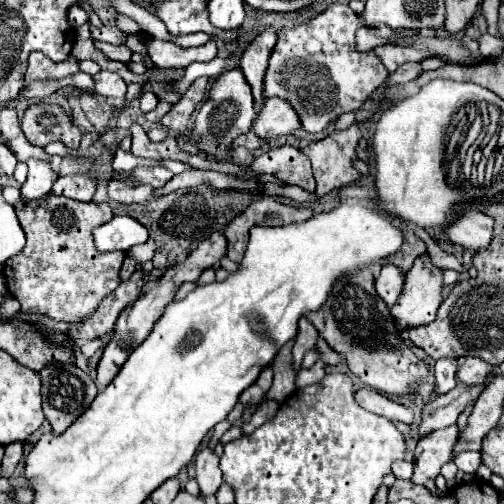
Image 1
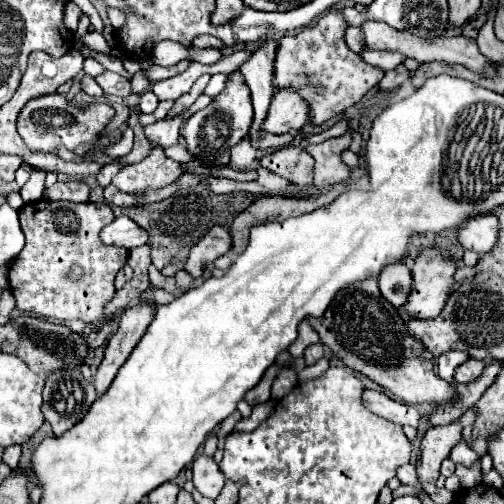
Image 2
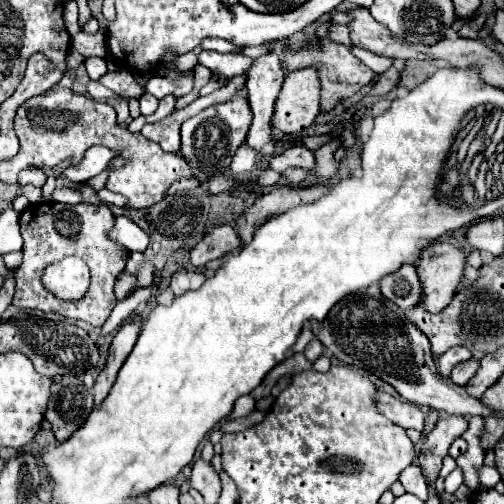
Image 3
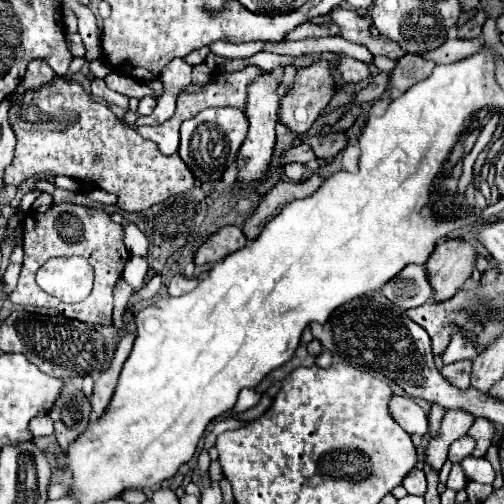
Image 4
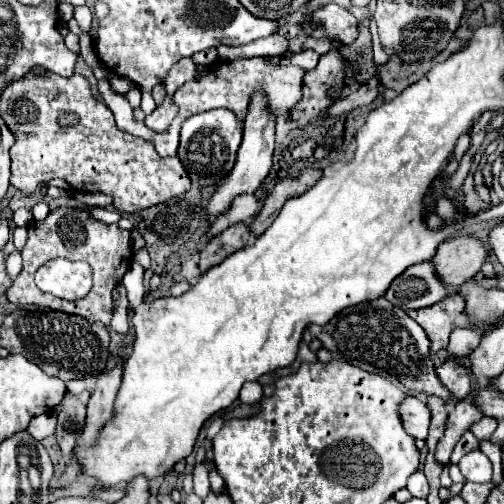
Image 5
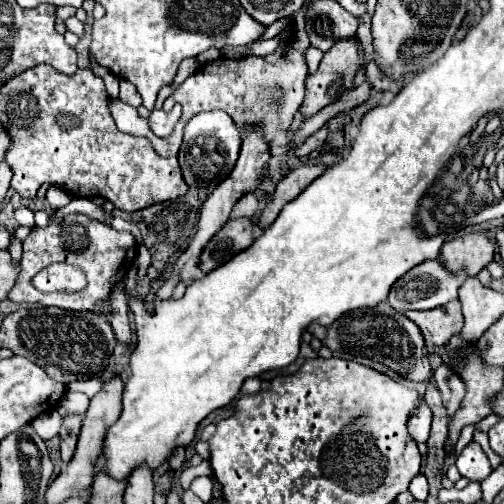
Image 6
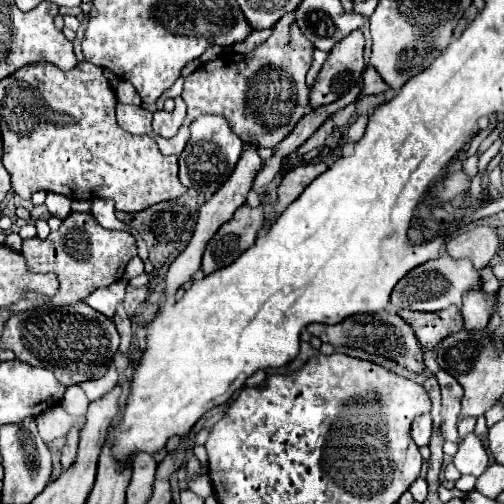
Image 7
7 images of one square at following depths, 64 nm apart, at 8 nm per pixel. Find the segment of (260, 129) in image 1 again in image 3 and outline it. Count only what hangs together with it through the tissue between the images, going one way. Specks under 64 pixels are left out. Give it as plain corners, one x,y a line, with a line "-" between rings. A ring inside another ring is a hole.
298,70
284,80
276,98
272,130
284,134
300,134
318,116
320,84
316,70

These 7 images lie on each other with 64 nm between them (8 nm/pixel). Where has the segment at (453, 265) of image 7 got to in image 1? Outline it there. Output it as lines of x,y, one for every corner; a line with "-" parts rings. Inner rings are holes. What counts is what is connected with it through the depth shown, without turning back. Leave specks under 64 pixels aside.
386,264
386,266
380,270
378,278
374,280
374,286
376,286
378,296
380,296
388,306
392,306
392,302
396,302
396,298
398,298
400,292
402,292
404,276
402,276
402,272
400,272
396,266

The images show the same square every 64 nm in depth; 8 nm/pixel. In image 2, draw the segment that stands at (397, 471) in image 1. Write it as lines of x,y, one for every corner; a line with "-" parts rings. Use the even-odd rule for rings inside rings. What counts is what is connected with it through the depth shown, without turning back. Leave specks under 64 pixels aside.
402,464
402,466
398,468
396,476
398,476
398,480
400,480
402,484
412,484
412,486
416,486
416,488
422,490
420,482
416,480
416,468
414,468
414,464

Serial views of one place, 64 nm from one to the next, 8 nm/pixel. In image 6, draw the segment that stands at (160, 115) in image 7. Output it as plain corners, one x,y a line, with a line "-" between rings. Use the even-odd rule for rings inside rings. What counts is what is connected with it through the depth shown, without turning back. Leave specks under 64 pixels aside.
176,104
170,112
164,112
164,110
152,110
150,118
148,118
148,124
150,124
150,130
156,134
156,136
168,136
174,128
174,124
178,122
182,114
182,106

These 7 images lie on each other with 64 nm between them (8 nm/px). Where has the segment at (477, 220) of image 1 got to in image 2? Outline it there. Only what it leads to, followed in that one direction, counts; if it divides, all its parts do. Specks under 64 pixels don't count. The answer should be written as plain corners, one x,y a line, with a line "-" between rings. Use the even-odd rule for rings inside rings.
482,214
470,218
456,230
456,238
466,250
474,250
478,254
490,252
496,244
498,234
498,218
494,214

